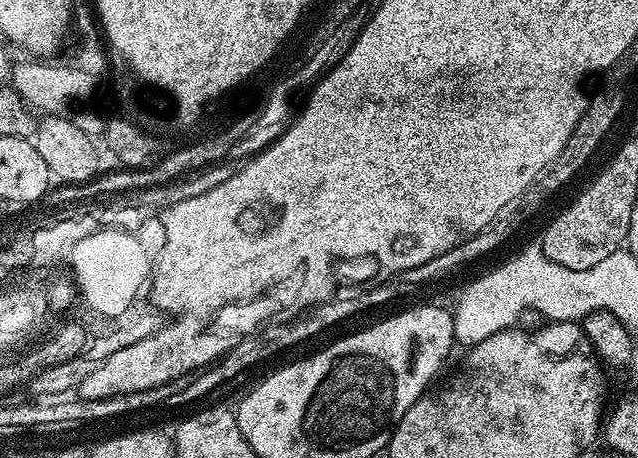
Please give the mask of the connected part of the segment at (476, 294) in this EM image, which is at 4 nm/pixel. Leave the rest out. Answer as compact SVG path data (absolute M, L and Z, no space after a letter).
M538 244L521 250L504 265L489 270L484 277L479 277L464 287L459 302L453 305L456 342L460 346L463 344L463 347L481 343L481 339L489 335L512 328L521 315L528 311L548 322L582 322L591 316L588 309L583 309L583 277L591 277L591 273L587 269L573 271L553 263Z

